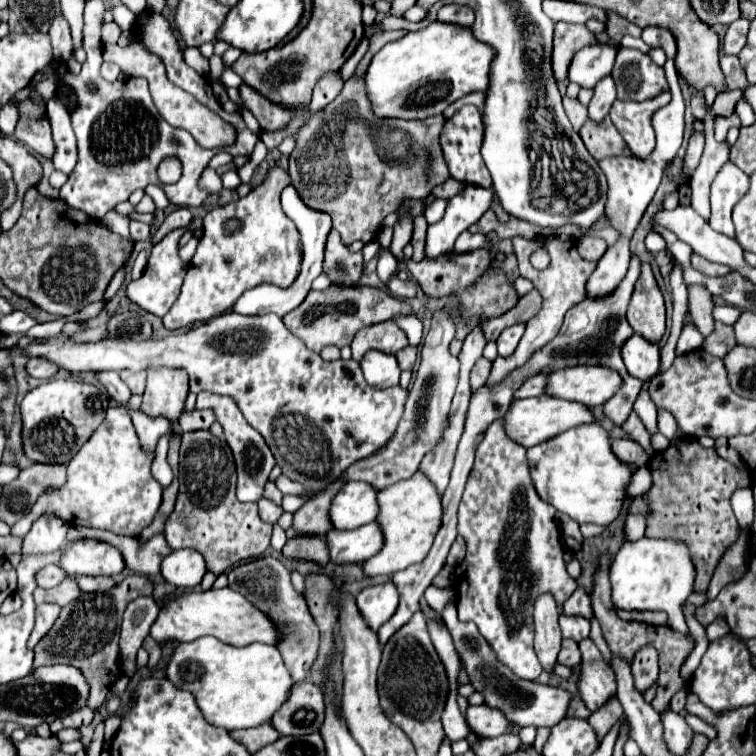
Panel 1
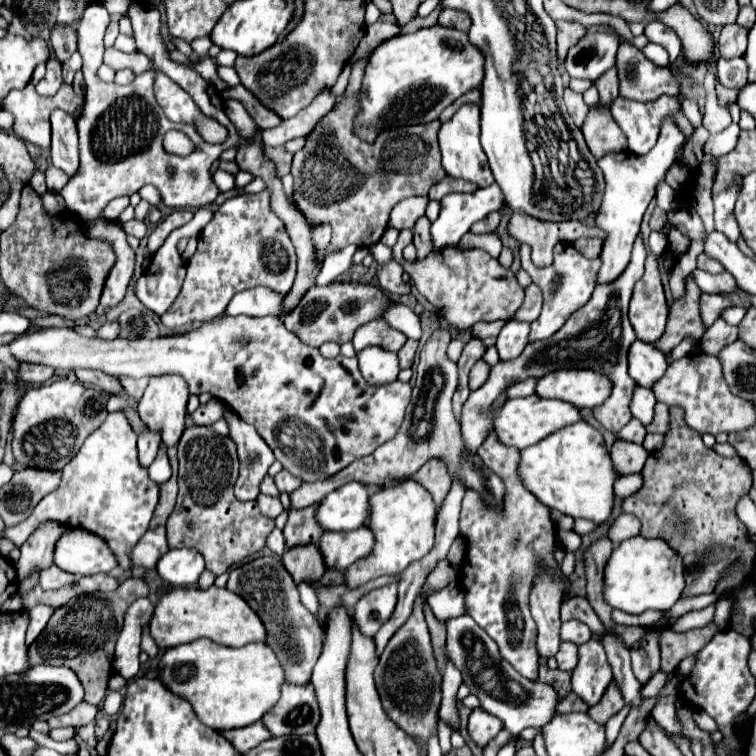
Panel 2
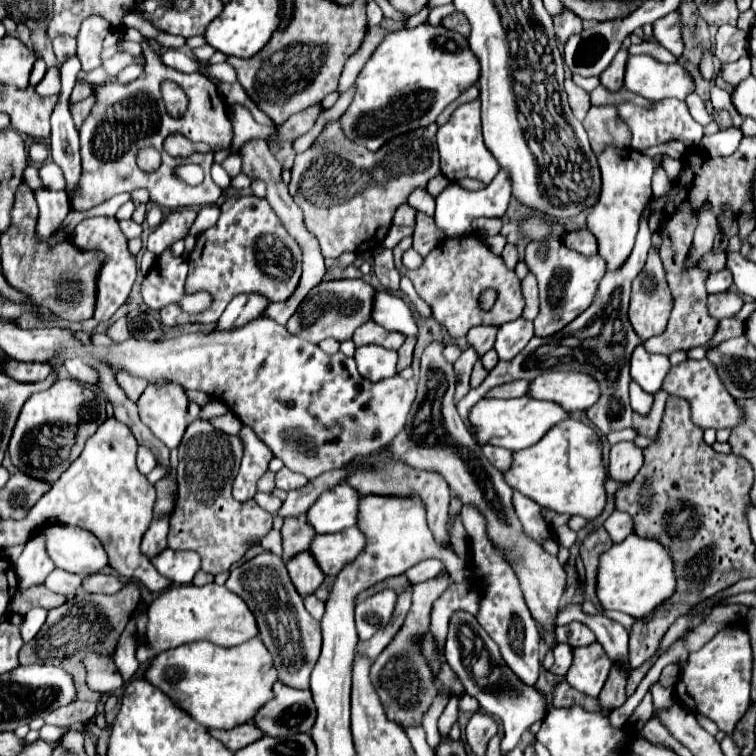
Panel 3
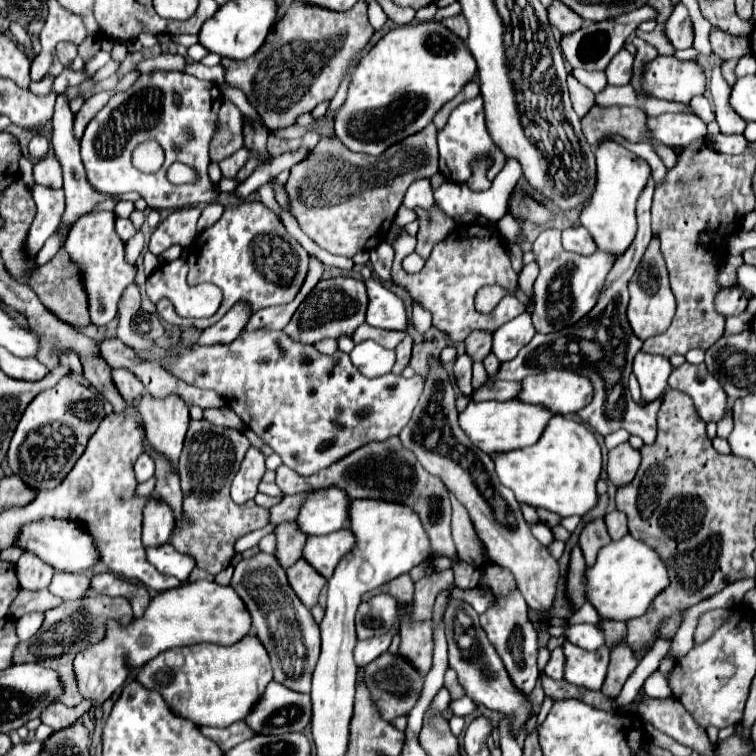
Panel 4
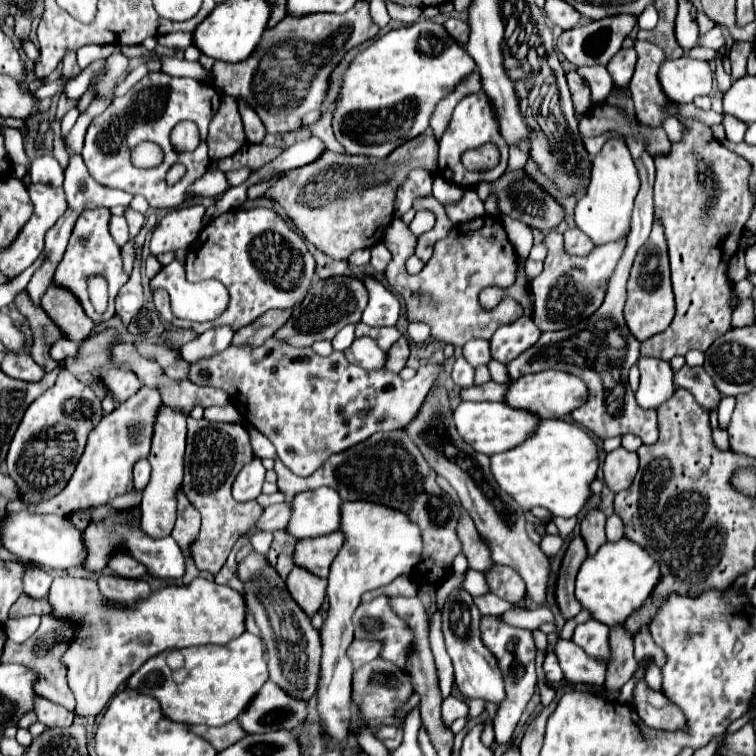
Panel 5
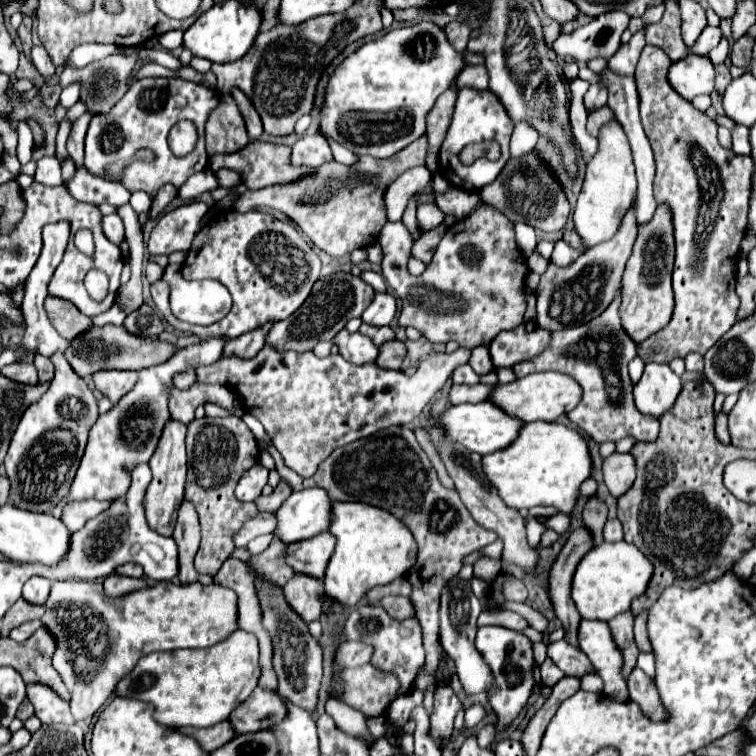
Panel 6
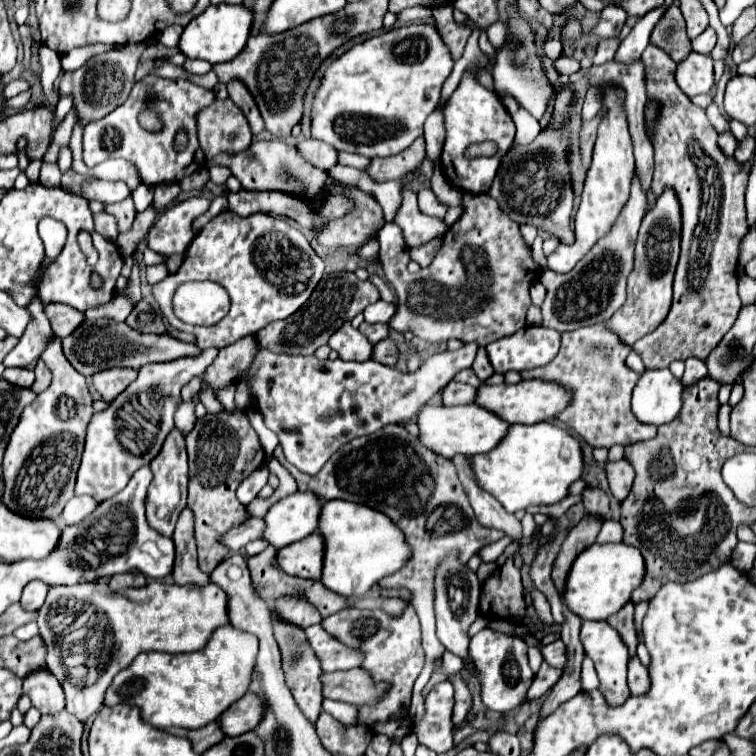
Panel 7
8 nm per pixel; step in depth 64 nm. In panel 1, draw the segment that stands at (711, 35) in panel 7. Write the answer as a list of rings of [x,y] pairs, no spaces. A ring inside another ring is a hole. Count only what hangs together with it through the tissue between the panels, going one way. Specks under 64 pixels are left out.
[[[742,18],[728,26],[728,30],[724,34],[724,42],[722,42],[722,52],[724,54],[738,54],[744,48],[748,26],[750,26],[750,22],[742,20]]]

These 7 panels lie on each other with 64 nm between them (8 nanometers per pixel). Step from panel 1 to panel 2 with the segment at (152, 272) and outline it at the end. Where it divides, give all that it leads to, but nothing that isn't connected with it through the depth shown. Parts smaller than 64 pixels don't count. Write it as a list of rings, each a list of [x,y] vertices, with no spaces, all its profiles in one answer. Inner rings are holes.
[[[200,208],[194,218],[184,226],[184,228],[178,228],[176,232],[172,232],[172,236],[168,236],[168,240],[160,246],[160,250],[156,254],[152,254],[152,260],[150,260],[150,266],[146,268],[146,272],[138,278],[136,282],[136,294],[140,298],[140,302],[150,308],[152,312],[156,312],[158,316],[162,316],[168,306],[176,300],[176,296],[180,294],[180,288],[182,288],[182,282],[184,282],[184,276],[186,276],[186,262],[182,260],[182,256],[178,254],[176,250],[176,244],[182,236],[198,236],[202,232],[202,228],[212,220],[214,212],[210,208]]]

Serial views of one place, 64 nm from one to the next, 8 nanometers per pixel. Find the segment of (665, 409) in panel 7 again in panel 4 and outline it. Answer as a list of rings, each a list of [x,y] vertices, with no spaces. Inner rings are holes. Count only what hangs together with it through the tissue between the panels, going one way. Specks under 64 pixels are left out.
[[[644,352],[636,354],[634,374],[640,382],[642,402],[650,404],[666,392],[670,372],[672,372],[672,366],[662,356],[652,356],[652,354],[644,354]]]

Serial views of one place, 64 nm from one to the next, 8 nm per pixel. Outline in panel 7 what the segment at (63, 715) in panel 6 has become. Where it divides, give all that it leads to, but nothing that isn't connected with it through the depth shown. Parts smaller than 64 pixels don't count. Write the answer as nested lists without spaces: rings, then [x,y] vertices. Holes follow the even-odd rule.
[[[48,668],[30,672],[24,678],[22,690],[32,700],[32,706],[40,710],[40,714],[56,714],[64,710],[64,692]]]

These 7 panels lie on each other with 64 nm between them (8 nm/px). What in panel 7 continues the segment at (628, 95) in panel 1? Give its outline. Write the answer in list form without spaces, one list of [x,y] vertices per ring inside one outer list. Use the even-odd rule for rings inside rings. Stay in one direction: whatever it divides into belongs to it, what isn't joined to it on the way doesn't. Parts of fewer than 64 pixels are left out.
[[[692,52],[686,60],[678,64],[676,80],[688,98],[694,98],[698,94],[708,94],[714,84],[712,58],[706,54]]]

